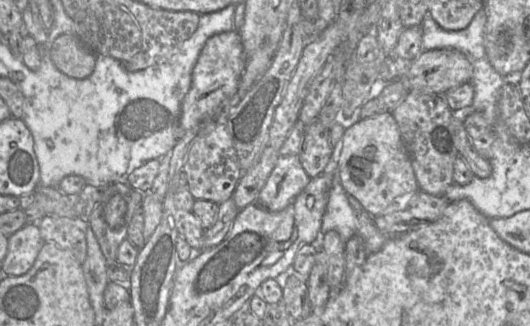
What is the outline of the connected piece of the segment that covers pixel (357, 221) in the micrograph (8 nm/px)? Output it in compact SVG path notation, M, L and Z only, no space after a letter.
M338 169L333 173L329 199L322 217L321 234L330 230L338 232L345 243L354 235L360 236L364 241L367 255L379 251L393 236L379 230L374 217L365 209L353 208L341 184Z

